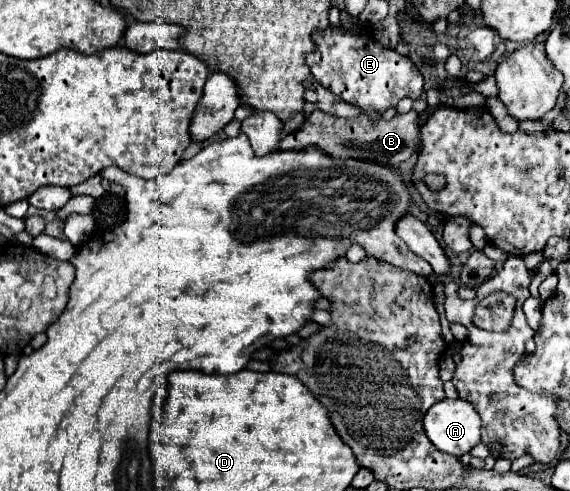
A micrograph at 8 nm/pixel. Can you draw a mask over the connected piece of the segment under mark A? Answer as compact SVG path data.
M463 398L433 404L423 418L423 428L437 450L453 456L463 456L481 442L481 416Z

